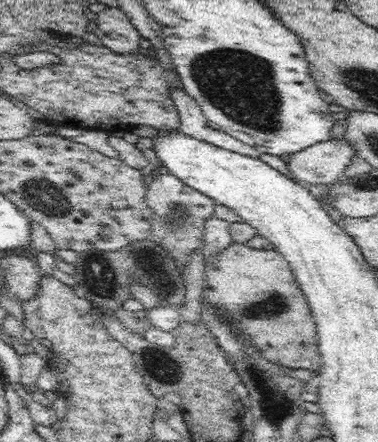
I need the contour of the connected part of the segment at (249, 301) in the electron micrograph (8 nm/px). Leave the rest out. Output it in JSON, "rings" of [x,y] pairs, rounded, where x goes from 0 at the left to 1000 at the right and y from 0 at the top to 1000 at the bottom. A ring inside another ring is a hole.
{"rings":[[[614,550],[577,570],[550,602],[540,602],[534,686],[550,681],[598,708],[603,726],[619,726],[630,751],[646,753],[688,799],[741,828],[844,839],[849,805],[841,787],[836,731],[820,690],[751,577],[728,561],[683,566],[648,550]]]}

